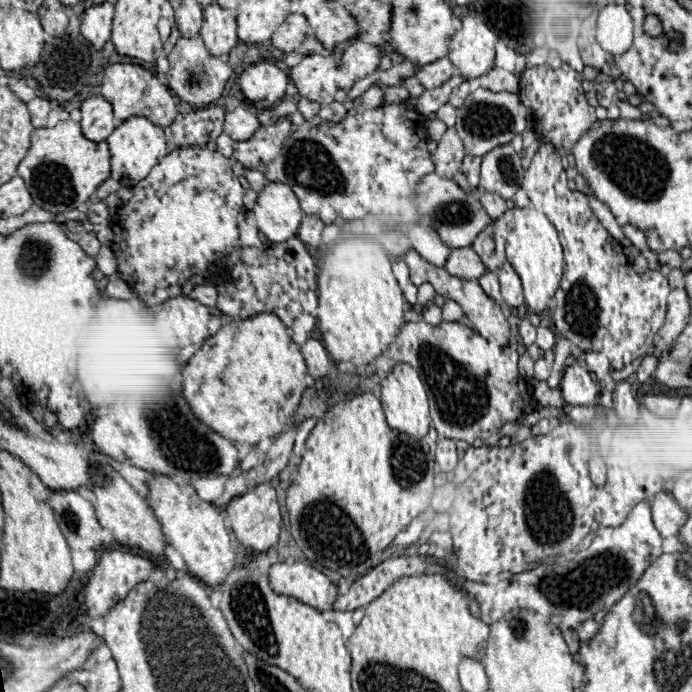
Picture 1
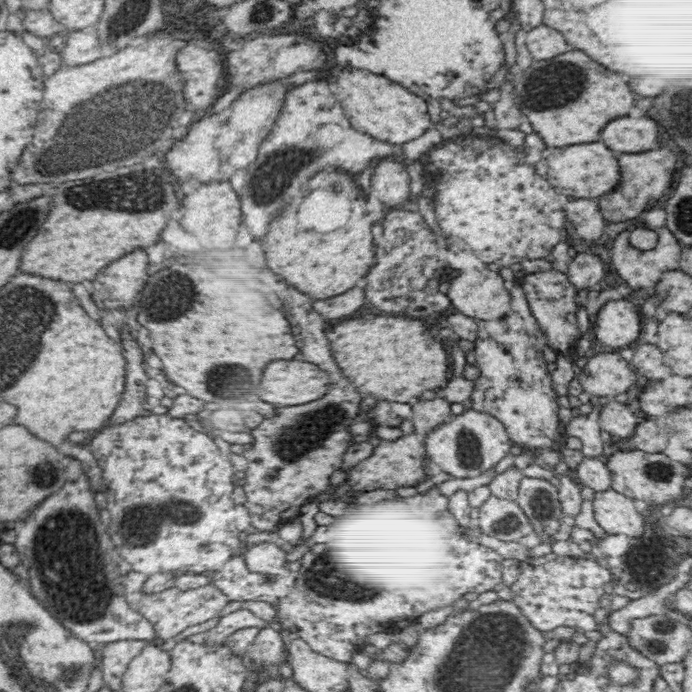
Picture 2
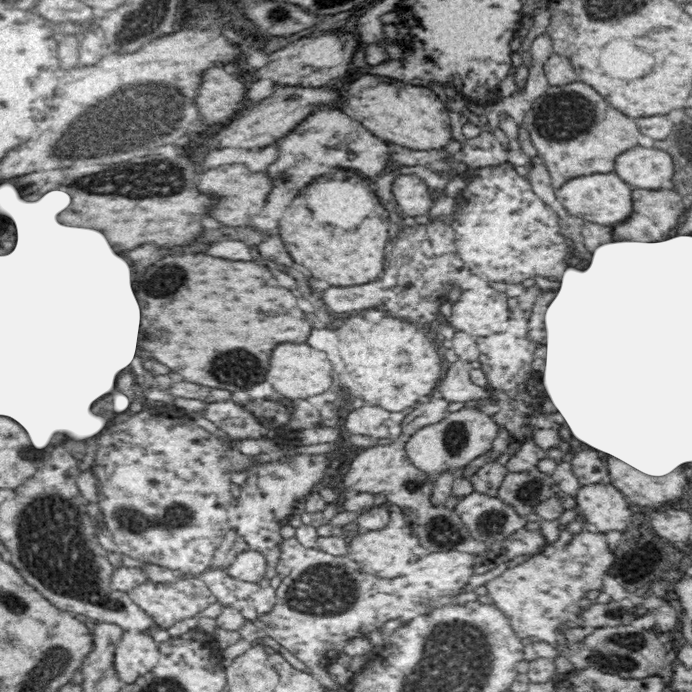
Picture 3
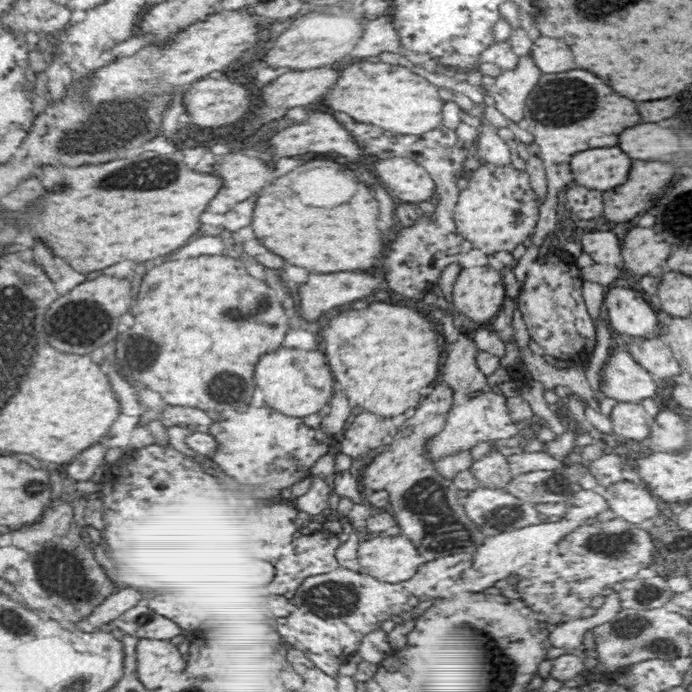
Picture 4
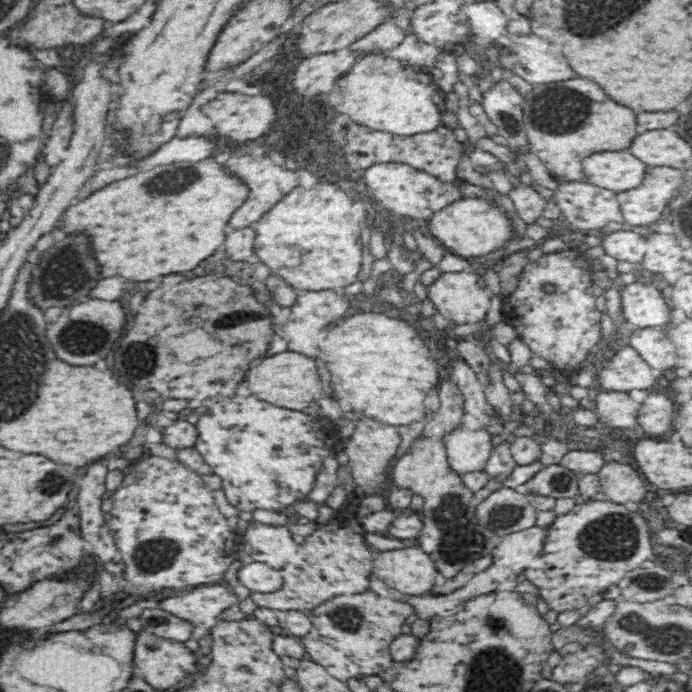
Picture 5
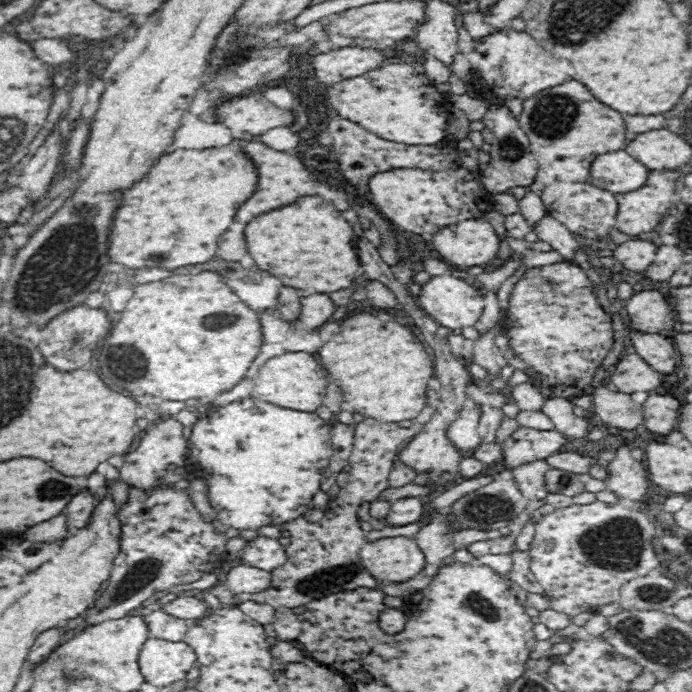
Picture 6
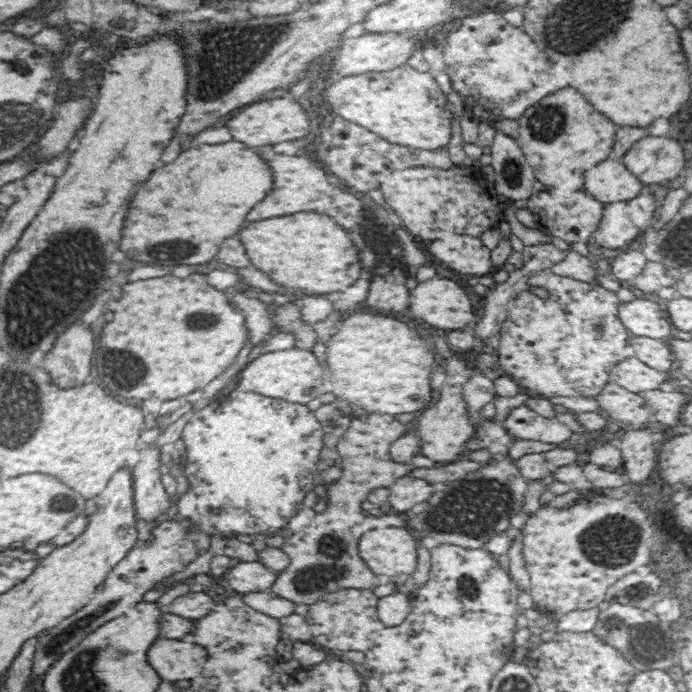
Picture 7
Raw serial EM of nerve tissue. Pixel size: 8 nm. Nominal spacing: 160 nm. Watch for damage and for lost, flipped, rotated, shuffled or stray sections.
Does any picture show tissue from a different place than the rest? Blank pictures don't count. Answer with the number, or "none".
none

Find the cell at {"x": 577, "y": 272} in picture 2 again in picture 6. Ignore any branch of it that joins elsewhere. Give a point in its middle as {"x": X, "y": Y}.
{"x": 637, "y": 255}

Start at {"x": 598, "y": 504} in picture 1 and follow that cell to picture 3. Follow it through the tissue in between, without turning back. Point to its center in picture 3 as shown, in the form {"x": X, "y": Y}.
{"x": 166, "y": 604}

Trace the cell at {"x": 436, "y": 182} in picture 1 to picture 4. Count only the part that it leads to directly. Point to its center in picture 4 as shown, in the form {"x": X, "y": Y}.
{"x": 484, "y": 420}

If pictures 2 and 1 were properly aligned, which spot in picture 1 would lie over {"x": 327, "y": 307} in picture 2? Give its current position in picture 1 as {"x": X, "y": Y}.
{"x": 319, "y": 369}

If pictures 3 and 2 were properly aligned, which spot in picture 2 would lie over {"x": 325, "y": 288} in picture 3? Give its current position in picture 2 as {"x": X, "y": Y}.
{"x": 308, "y": 305}

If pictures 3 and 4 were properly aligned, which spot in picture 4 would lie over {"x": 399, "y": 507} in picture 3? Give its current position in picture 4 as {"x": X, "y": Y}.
{"x": 399, "y": 512}

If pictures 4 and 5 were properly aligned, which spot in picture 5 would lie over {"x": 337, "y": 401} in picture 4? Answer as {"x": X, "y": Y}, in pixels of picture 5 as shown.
{"x": 332, "y": 399}

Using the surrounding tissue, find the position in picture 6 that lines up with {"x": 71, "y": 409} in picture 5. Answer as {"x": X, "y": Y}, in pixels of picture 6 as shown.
{"x": 61, "y": 409}

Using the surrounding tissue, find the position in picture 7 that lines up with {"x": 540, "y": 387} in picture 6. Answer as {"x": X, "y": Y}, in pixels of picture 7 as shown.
{"x": 542, "y": 383}

